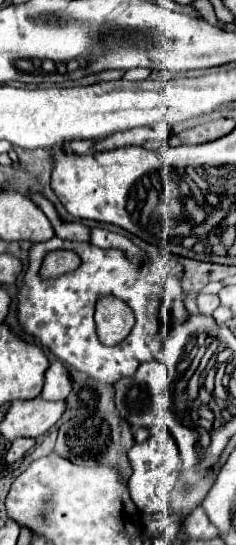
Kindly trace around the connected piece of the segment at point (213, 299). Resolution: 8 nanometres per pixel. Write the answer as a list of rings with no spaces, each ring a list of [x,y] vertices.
[[[200,293],[196,297],[196,307],[198,307],[198,313],[200,315],[212,315],[212,311],[220,305],[218,301],[218,295],[206,295],[206,293]]]

